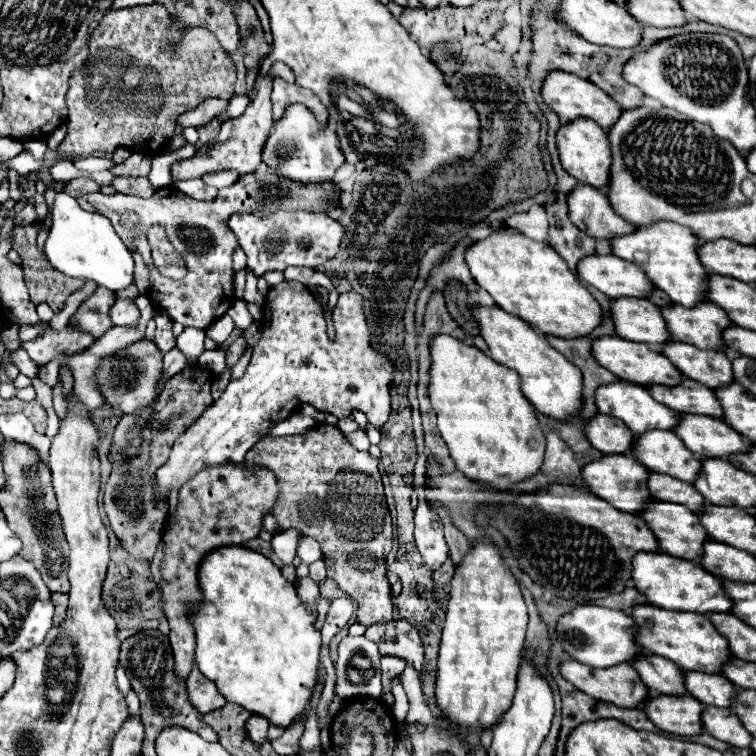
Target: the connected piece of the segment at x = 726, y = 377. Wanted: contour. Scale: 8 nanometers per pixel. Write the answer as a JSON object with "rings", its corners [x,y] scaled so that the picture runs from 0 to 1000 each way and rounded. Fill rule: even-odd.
{"rings":[[[905,452],[878,455],[878,471],[907,497],[931,511],[952,513],[952,508],[971,505],[968,479],[952,463],[926,463]]]}

